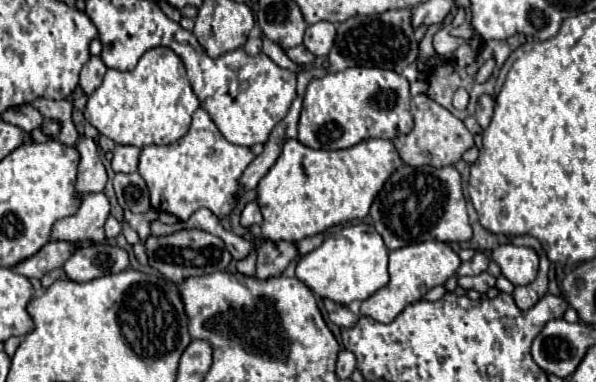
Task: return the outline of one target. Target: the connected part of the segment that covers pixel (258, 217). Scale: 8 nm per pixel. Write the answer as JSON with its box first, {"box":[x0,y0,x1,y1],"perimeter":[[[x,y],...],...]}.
{"box":[240,201,262,229],"perimeter":[[[250,201],[244,209],[242,209],[242,215],[240,215],[240,225],[250,229],[252,225],[260,225],[262,223],[262,213],[258,211],[258,203]]]}

